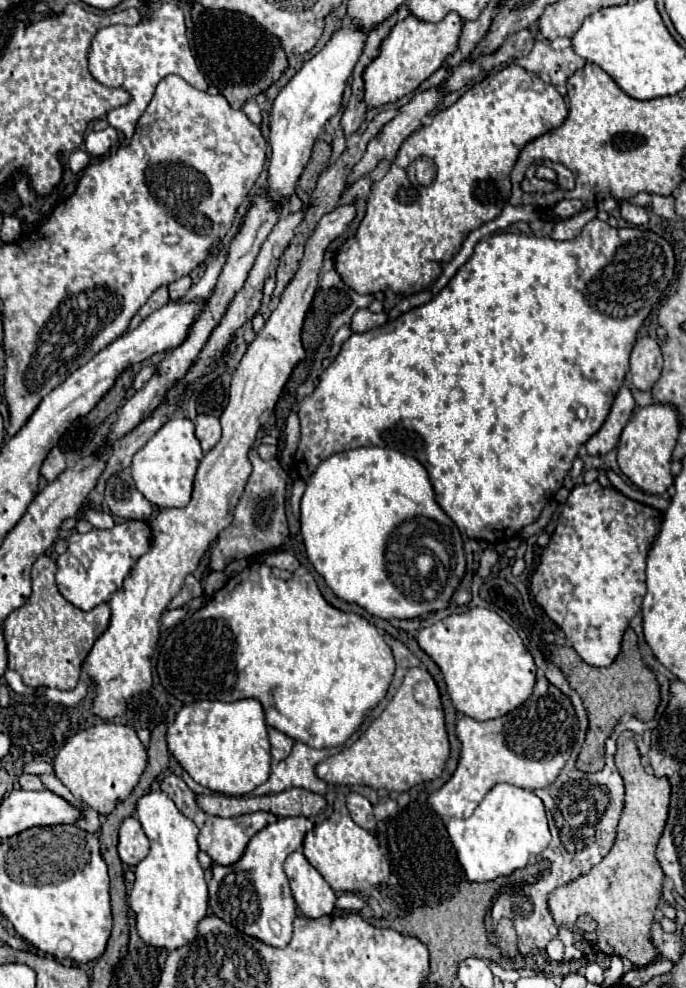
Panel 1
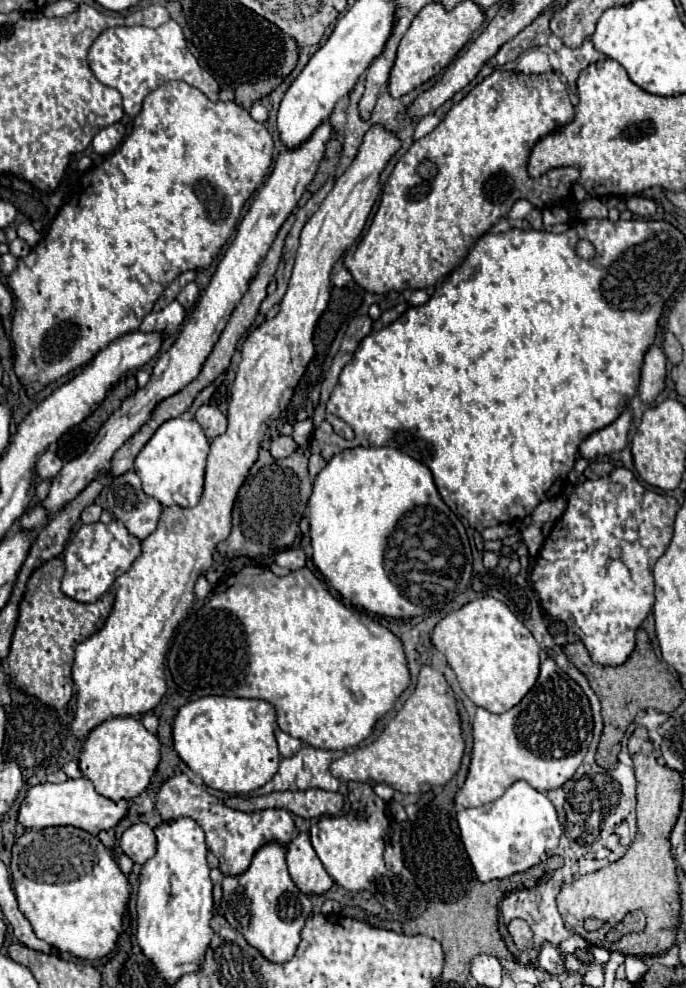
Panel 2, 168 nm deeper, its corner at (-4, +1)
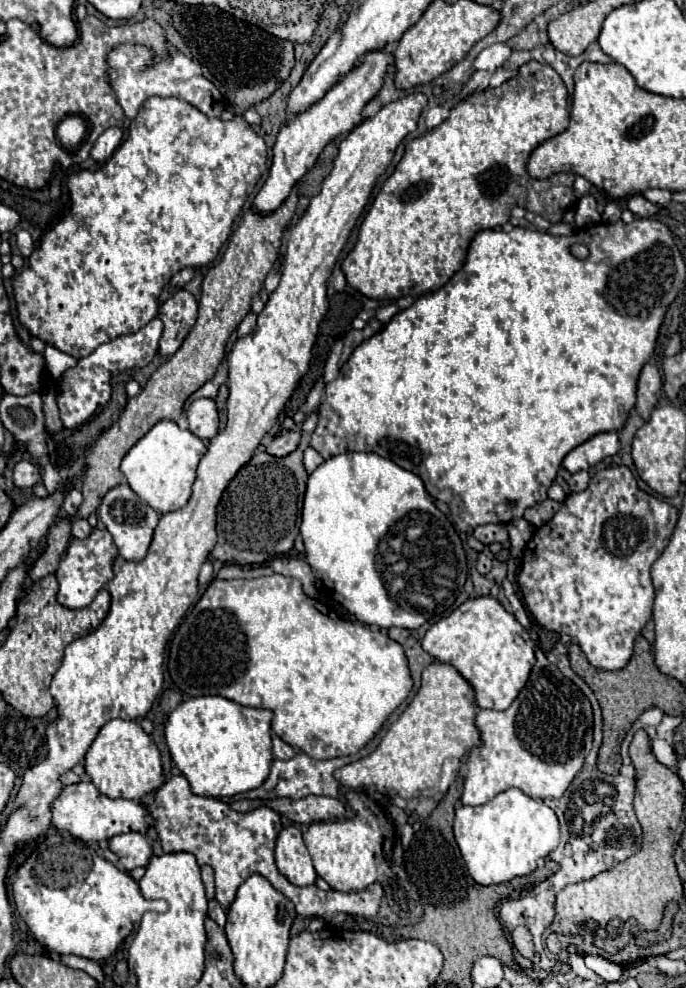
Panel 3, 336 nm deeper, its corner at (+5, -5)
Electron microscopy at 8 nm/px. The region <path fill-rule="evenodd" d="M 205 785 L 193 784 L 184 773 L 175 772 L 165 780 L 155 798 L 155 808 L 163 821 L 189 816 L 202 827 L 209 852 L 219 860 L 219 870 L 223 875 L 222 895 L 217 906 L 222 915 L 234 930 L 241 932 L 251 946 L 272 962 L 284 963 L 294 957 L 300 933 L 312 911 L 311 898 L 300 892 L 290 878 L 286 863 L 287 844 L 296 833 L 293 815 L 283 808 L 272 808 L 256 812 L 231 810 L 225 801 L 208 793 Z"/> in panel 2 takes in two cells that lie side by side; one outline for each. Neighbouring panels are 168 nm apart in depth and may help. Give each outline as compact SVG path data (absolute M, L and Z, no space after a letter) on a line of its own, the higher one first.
M175 772L165 780L155 798L155 808L163 821L189 816L202 827L209 852L219 860L222 875L237 876L250 866L252 857L267 842L277 841L287 845L296 833L293 815L283 808L256 812L231 810L225 801L208 793L205 785L193 784L184 773Z
M272 841L261 846L252 857L248 869L237 876L223 875L221 883L222 895L217 906L218 914L222 915L234 930L241 932L251 946L272 962L284 963L294 957L300 933L312 911L311 898L300 892L290 878L286 863L287 845Z

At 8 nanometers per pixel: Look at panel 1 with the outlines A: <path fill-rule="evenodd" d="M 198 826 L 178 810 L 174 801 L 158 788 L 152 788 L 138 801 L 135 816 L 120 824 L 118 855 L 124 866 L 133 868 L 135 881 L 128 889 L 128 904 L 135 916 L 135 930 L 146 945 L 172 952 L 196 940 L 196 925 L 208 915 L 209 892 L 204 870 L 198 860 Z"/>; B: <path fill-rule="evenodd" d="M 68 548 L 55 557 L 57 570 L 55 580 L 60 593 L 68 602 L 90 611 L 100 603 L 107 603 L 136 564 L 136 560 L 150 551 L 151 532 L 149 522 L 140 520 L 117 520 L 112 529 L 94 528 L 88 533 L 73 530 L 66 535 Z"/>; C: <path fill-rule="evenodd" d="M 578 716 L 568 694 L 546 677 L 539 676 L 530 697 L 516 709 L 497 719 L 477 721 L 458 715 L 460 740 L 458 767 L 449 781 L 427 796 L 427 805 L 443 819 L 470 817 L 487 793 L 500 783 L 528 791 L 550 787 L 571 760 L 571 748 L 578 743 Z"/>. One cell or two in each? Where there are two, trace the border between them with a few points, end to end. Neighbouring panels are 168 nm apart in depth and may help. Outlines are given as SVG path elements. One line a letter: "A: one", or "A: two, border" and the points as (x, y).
A: two, border (136, 815), (141, 829), (148, 839), (149, 850), (143, 858), (131, 867)
B: one
C: one

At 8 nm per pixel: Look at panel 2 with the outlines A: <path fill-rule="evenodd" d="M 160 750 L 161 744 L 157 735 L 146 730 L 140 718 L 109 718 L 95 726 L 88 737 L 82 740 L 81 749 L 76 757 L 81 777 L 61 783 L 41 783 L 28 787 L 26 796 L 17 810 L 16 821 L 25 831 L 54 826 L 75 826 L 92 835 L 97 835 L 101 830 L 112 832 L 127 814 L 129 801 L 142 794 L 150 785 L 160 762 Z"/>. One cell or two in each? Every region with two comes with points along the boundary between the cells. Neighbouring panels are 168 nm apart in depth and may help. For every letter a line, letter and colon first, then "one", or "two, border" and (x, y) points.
A: two, border (81, 777), (84, 776), (105, 797), (128, 801)

